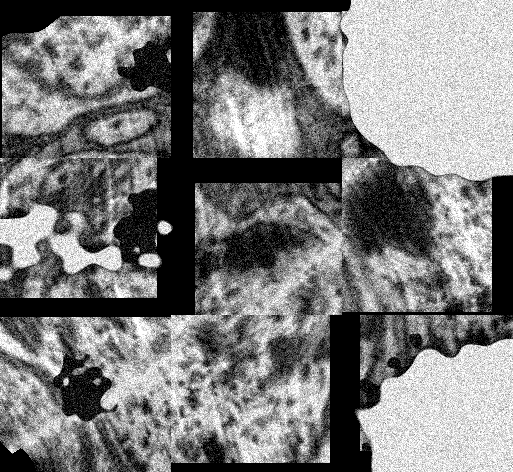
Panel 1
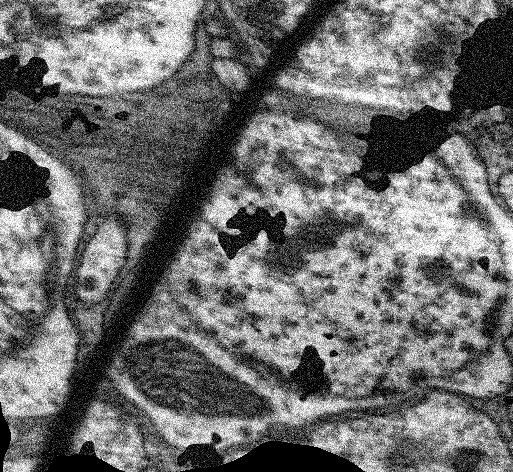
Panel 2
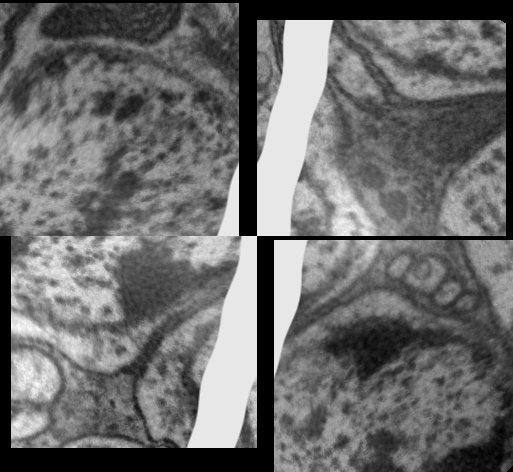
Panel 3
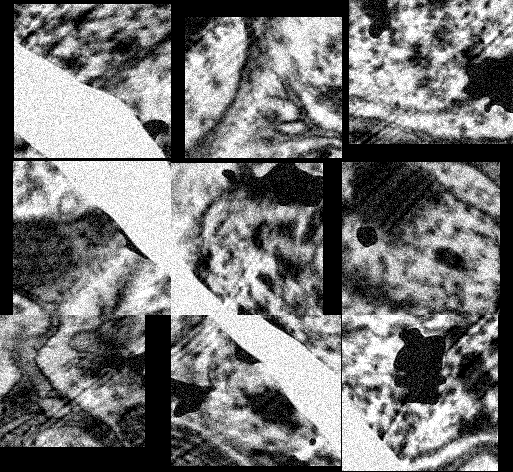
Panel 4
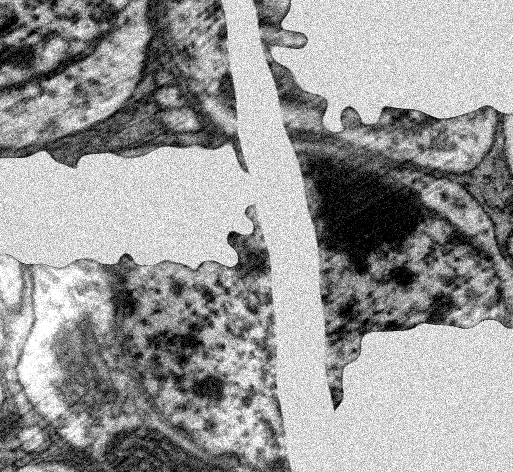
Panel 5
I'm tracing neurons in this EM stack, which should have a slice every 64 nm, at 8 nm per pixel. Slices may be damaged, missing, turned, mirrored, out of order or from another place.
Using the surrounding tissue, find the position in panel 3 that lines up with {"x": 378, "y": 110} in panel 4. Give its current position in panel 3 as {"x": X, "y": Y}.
{"x": 301, "y": 352}

